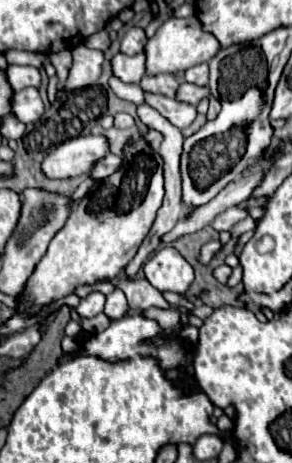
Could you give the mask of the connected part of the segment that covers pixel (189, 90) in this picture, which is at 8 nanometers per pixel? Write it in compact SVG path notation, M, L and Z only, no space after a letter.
M183 82L183 84L179 86L179 96L177 96L177 100L197 106L203 98L209 98L209 96L211 96L211 92L209 92L207 86L197 86L197 84Z

